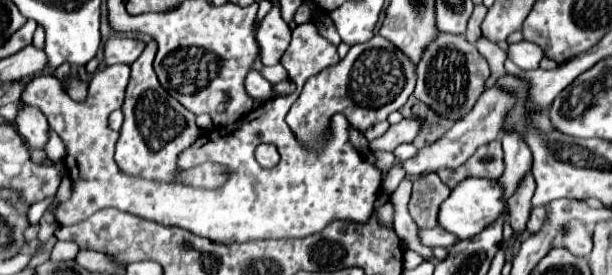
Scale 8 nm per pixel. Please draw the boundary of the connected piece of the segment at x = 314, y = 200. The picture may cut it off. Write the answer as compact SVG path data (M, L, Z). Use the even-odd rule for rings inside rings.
M313 23L295 27L291 45L281 57L281 65L287 69L291 79L297 79L297 91L287 97L271 97L267 103L241 117L241 121L199 137L179 155L181 169L189 169L205 161L227 165L233 175L215 191L125 177L119 171L113 159L117 133L109 129L108 117L123 105L125 87L129 83L129 65L113 65L95 71L89 81L87 99L81 103L73 101L53 75L35 75L25 85L21 99L39 107L47 117L49 127L63 139L67 151L65 167L73 181L71 197L53 209L57 223L75 225L105 207L113 207L159 225L189 229L191 233L217 243L243 243L253 239L307 237L325 229L333 221L369 221L373 215L373 201L381 191L381 171L375 165L369 165L349 143L349 121L341 113L333 115L329 139L317 149L297 141L295 133L285 123L285 115L297 101L305 81L335 63L339 63L337 47L323 39ZM257 143L275 143L281 151L281 161L273 169L263 169L255 161L253 151Z

